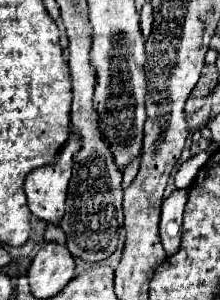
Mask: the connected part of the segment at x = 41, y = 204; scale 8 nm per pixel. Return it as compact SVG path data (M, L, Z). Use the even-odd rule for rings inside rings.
M70 134L64 148L58 152L58 162L48 168L38 168L26 178L24 194L28 200L28 208L38 220L44 220L46 224L60 226L74 156L76 150L80 150L78 146L80 140L76 140L76 136Z

